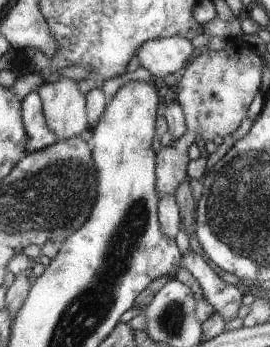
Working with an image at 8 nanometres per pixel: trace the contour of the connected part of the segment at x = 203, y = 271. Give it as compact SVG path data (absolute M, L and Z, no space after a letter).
M187 250L182 255L182 264L197 279L204 298L226 323L238 317L237 312L243 306L241 288L223 282L223 278L193 250Z

